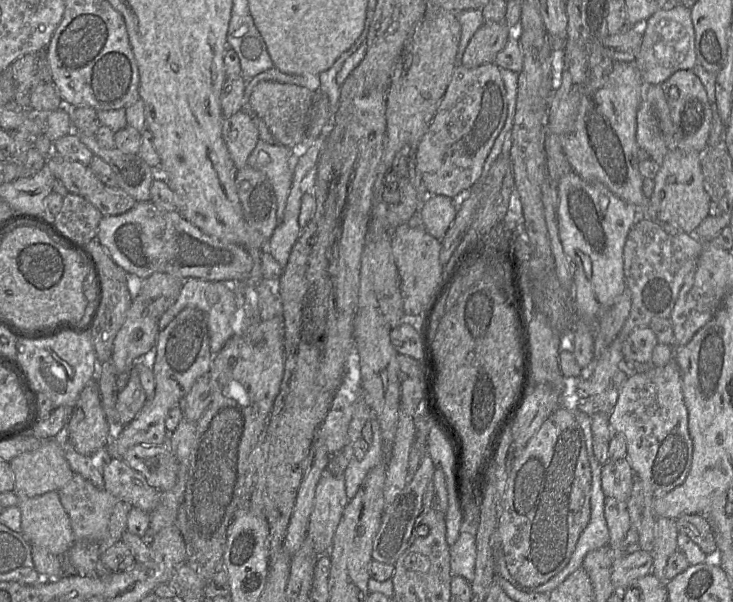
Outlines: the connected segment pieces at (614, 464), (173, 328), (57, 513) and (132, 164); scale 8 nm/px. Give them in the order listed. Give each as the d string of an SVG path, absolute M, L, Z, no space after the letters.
M627 458L608 460L602 465L602 490L605 497L627 502L634 481L634 472Z
M195 307L184 308L158 334L156 355L153 359L156 381L153 399L147 401L131 423L114 432L113 438L102 454L103 458L105 460L121 458L129 448L139 444L165 445L169 435L165 427L168 412L187 396L198 378L209 374L212 358L206 313Z
M51 491L18 503L21 511L22 534L35 546L62 557L74 543L69 515L58 491Z
M77 133L79 139L89 150L105 161L117 177L118 187L124 190L136 202L150 200L150 187L153 180L153 168L145 163L138 154L123 153L117 148L102 147L95 135Z

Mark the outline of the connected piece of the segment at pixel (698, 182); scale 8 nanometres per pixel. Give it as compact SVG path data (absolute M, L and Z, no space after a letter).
M670 149L665 155L654 178L654 190L649 197L647 217L655 221L666 221L692 233L708 216L711 197L704 189L699 151L693 149Z

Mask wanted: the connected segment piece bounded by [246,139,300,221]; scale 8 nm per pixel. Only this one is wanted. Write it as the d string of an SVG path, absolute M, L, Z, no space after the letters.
M259 139L247 159L246 165L264 173L271 182L277 198L278 221L283 219L294 169L299 158L300 156L293 156L291 148L269 144Z

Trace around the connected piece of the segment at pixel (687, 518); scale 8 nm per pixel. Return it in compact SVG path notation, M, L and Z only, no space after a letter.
M684 514L675 519L679 533L687 535L708 556L717 549L714 534L705 516Z

